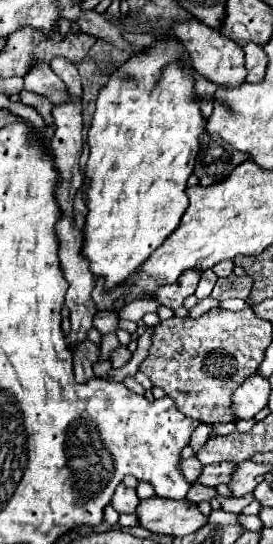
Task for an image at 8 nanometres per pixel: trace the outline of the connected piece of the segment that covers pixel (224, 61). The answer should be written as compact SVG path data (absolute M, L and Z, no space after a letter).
M187 21L187 23L179 23L173 25L173 35L177 39L181 39L185 43L185 49L193 61L193 69L207 77L211 83L221 85L221 87L241 87L245 83L247 71L243 67L243 49L233 45L233 41L229 41L227 37L221 37L221 33L217 33L217 29L207 27L201 21Z

